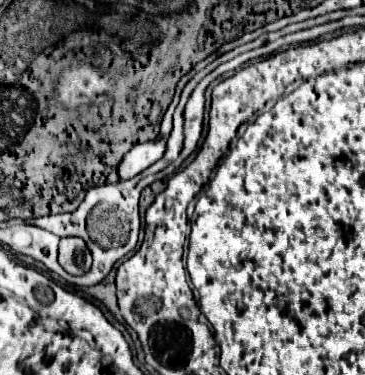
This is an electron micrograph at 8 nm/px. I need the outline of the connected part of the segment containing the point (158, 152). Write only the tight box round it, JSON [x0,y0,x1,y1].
[119,68,197,180]

